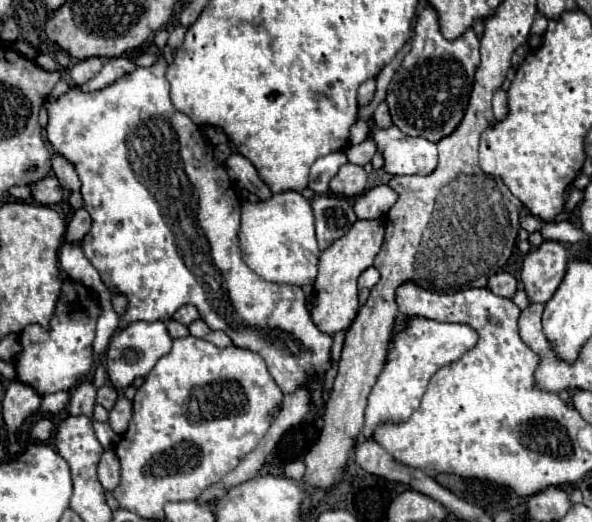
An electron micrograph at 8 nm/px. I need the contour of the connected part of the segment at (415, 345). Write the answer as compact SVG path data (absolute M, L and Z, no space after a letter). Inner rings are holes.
M410 316L400 332L396 332L388 344L386 364L378 374L376 384L370 390L366 406L364 436L372 438L380 424L406 422L420 406L420 398L428 386L430 376L446 364L456 362L464 352L472 350L478 342L478 332L460 322L438 322L424 316Z

